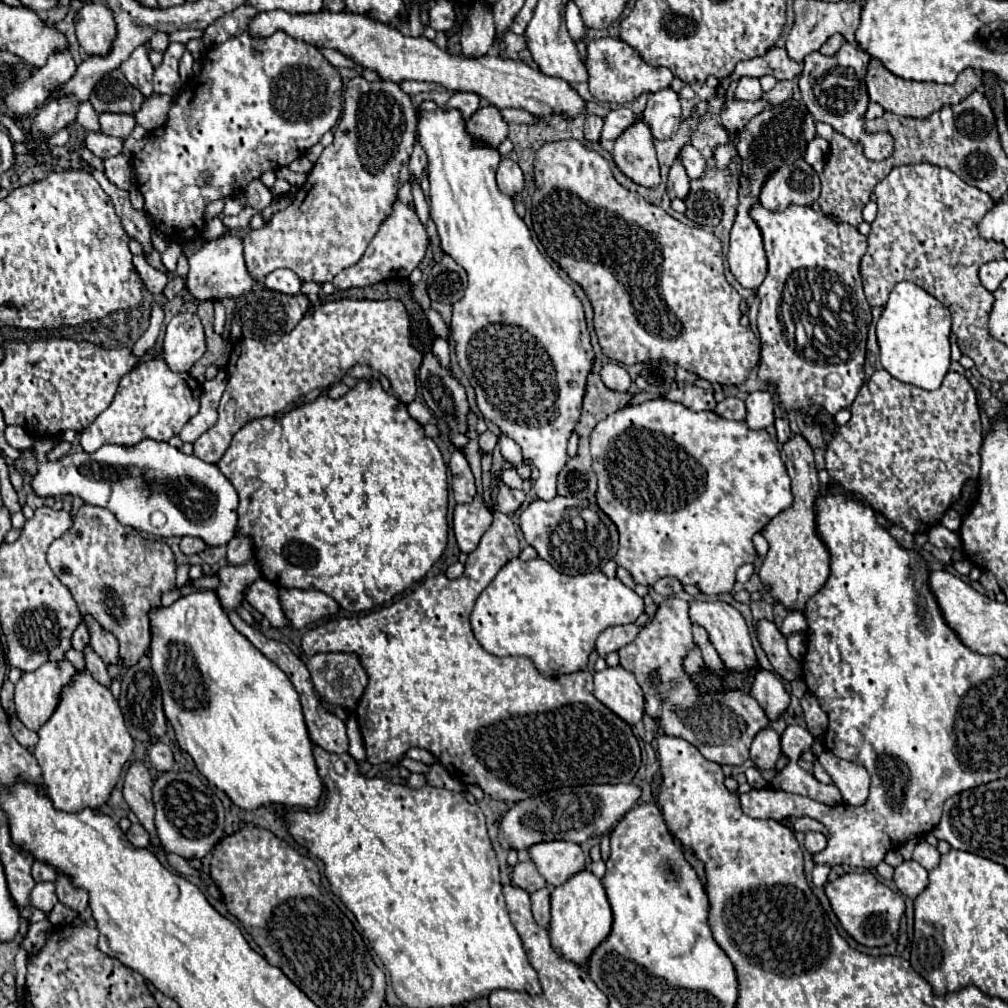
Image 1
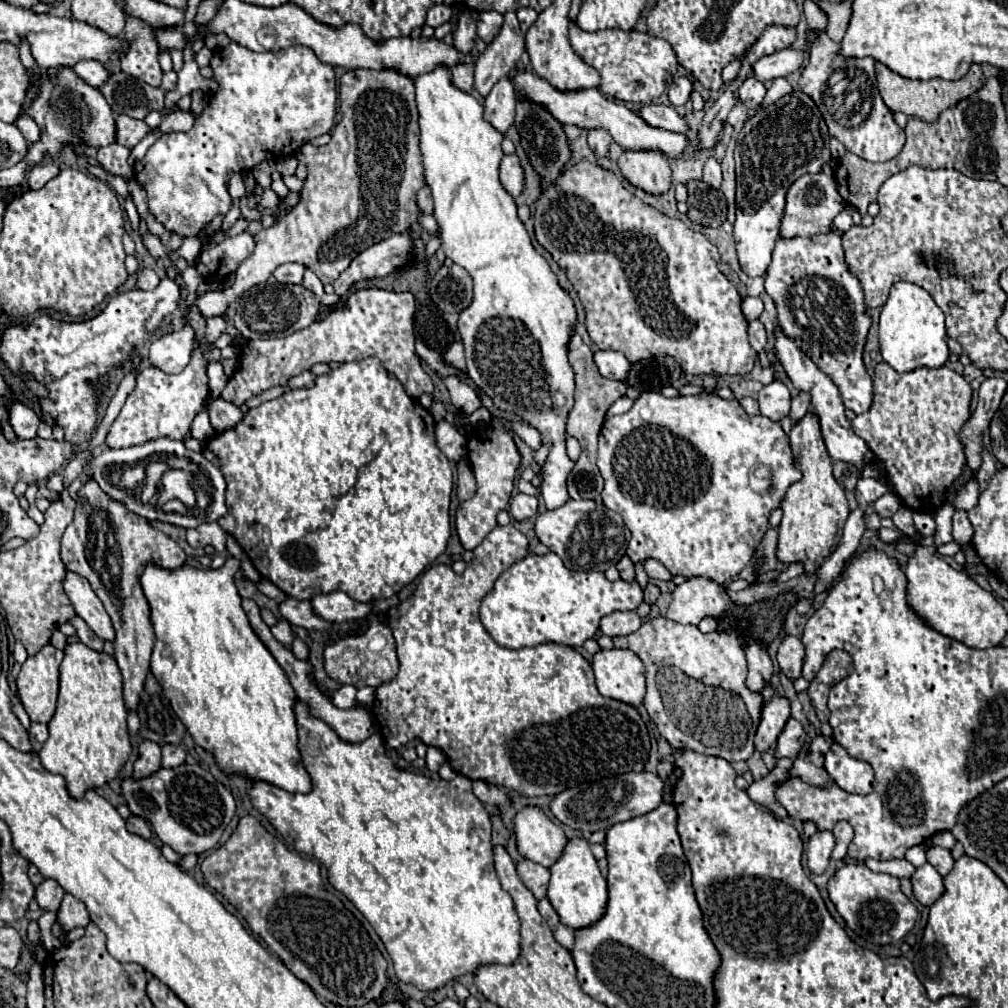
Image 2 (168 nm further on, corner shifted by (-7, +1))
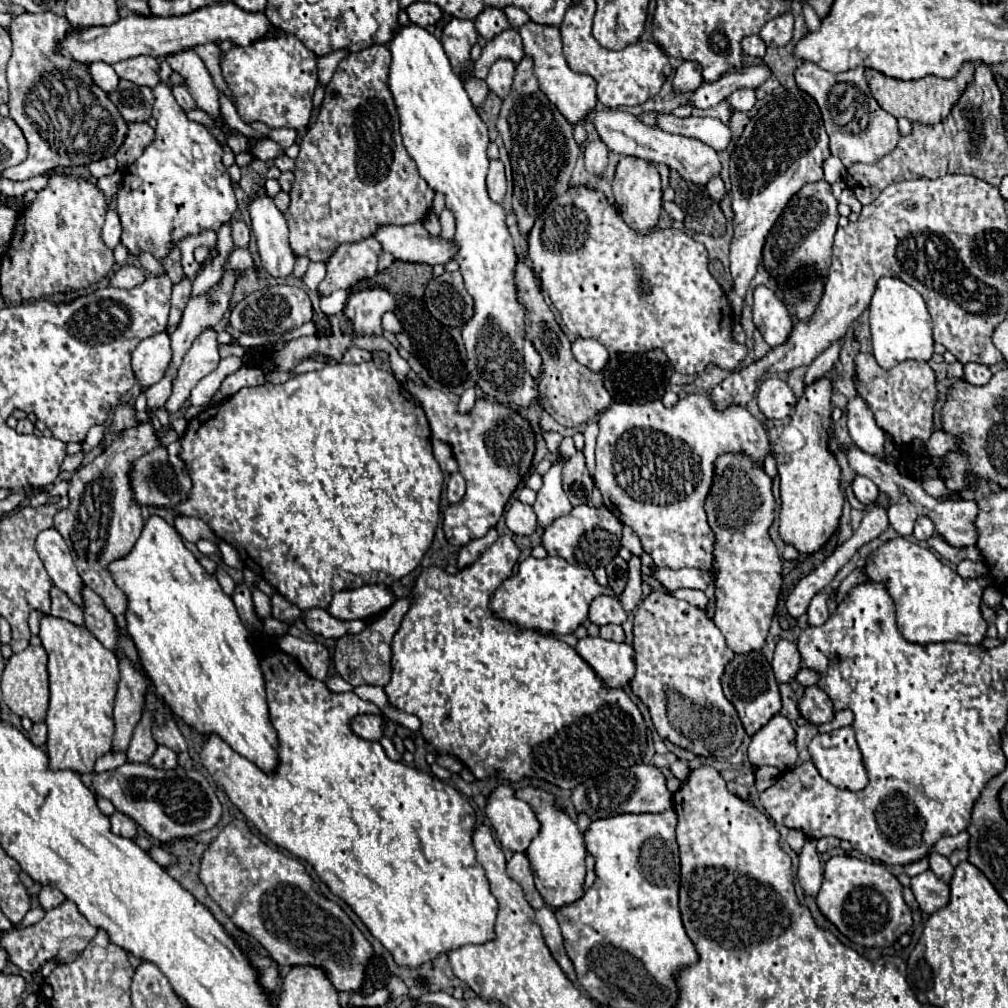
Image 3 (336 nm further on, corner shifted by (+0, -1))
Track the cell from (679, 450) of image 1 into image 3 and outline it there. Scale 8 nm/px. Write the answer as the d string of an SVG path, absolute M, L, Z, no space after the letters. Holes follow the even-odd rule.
M697 393L679 399L679 403L671 409L667 409L661 401L651 401L645 405L611 403L599 415L595 481L601 489L605 507L617 513L619 521L629 525L639 535L643 551L651 555L655 565L671 569L695 567L701 571L711 571L715 537L707 523L703 501L711 489L715 459L729 451L745 451L759 463L763 463L765 455L771 453L761 421L755 419L745 407L717 411L707 395Z

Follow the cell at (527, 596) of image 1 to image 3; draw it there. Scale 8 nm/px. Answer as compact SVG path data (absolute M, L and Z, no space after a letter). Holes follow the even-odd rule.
M527 557L519 563L513 577L509 577L491 599L491 609L499 619L507 619L527 629L565 635L573 633L585 619L589 603L597 595L615 595L609 587L601 587L593 571L587 567L571 565L561 557L535 559Z

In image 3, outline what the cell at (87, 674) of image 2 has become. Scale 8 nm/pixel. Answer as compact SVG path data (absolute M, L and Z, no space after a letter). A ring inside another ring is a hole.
M53 615L41 617L41 645L49 655L49 713L47 713L47 755L51 769L71 769L77 773L91 773L95 761L111 751L113 741L113 701L119 683L119 661L113 651L105 649L87 627L67 623L67 619L55 619Z

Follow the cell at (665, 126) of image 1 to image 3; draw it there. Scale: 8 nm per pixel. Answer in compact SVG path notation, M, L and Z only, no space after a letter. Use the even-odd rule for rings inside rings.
M685 61L685 63L677 69L677 75L675 75L675 79L673 79L673 85L675 85L681 93L691 93L691 91L695 91L701 83L703 83L701 67L699 67L699 63L695 63L695 61Z

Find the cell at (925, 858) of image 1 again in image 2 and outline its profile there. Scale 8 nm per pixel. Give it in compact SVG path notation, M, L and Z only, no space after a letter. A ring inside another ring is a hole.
M928 847L926 859L928 859L928 863L930 863L932 867L936 867L936 871L938 871L942 877L948 875L948 871L950 871L952 865L954 865L954 859L952 859L950 851L948 851L948 849L942 849L942 847Z

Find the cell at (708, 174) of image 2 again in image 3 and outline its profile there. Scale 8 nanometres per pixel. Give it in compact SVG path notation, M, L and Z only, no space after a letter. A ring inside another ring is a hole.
M721 177L711 179L711 181L707 183L707 191L709 191L711 199L715 199L717 203L721 203L721 199L723 199L723 195L725 195L725 185L723 185Z

